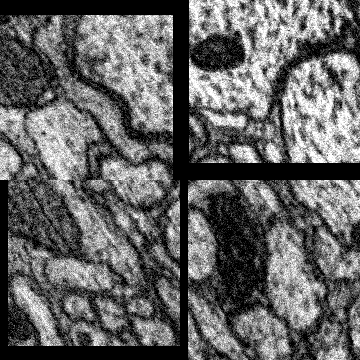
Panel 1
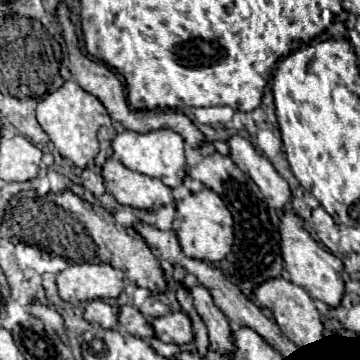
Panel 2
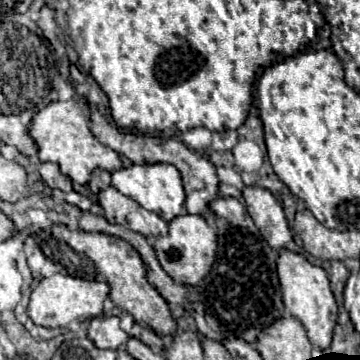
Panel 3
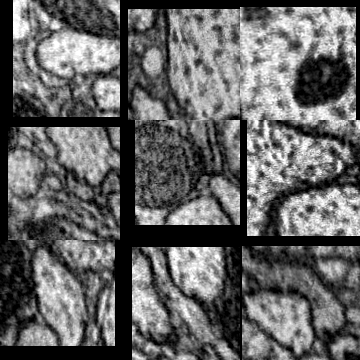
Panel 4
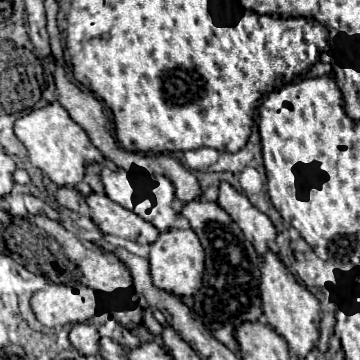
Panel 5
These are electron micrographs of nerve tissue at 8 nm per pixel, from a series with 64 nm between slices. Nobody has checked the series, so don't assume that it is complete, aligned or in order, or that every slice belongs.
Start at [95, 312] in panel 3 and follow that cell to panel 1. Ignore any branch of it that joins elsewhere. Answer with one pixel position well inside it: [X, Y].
[65, 273]

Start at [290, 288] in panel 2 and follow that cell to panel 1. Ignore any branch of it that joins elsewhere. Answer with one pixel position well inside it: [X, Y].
[270, 338]

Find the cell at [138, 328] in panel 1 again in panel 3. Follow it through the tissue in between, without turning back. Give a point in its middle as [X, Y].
[187, 353]

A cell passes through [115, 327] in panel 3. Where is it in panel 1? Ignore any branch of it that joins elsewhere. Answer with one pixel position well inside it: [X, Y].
[78, 306]

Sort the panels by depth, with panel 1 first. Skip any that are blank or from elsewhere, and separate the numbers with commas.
1, 2, 5, 4, 3

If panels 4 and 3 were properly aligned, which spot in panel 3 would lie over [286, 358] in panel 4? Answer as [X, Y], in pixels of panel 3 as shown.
[155, 220]

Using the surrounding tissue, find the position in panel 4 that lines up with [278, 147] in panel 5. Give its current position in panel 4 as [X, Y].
[180, 25]

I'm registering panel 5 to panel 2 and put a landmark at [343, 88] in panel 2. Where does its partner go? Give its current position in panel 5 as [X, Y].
[328, 127]

